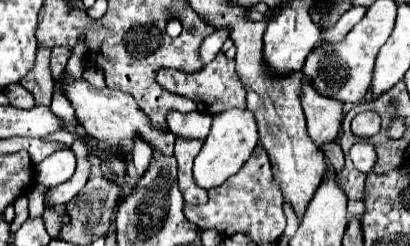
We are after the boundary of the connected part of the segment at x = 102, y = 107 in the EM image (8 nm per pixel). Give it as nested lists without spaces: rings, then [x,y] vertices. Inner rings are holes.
[[[64,73],[54,77],[54,81],[62,83],[62,95],[72,103],[78,123],[94,139],[106,141],[110,145],[122,145],[124,153],[132,153],[134,137],[142,135],[150,143],[150,147],[154,149],[160,147],[160,151],[164,151],[166,155],[174,153],[174,135],[170,131],[152,131],[152,127],[148,127],[148,119],[144,119],[144,113],[136,107],[136,101],[132,99],[132,95],[124,91],[114,91],[114,89],[96,89],[88,81],[72,79],[72,77],[66,77]]]

